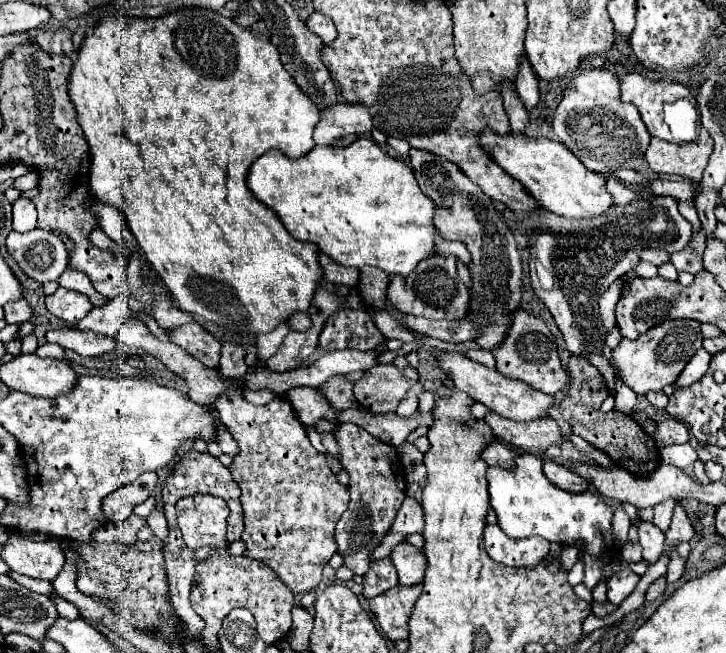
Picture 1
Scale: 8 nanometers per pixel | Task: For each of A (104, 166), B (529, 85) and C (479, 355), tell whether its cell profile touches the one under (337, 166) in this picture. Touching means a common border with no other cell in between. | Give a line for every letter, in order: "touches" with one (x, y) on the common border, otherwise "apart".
A: touches (270, 207)
B: apart
C: apart

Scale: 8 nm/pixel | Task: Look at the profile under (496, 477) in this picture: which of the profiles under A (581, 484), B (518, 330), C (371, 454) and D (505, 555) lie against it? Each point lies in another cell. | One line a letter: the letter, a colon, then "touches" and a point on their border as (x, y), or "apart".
A: touches (559, 487)
B: apart
C: apart
D: touches (524, 537)

